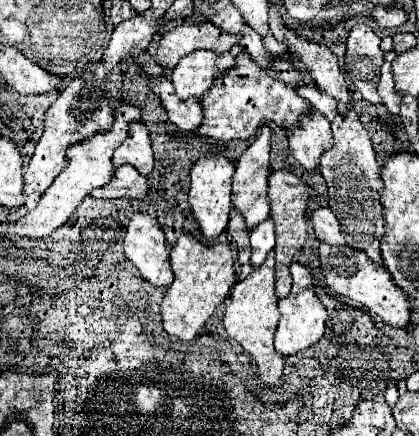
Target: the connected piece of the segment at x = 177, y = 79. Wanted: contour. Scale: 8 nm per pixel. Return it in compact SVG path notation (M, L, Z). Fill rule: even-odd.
M196 50L184 56L172 70L172 84L176 94L186 100L188 96L202 96L218 72L234 66L232 52L216 54L212 50Z

